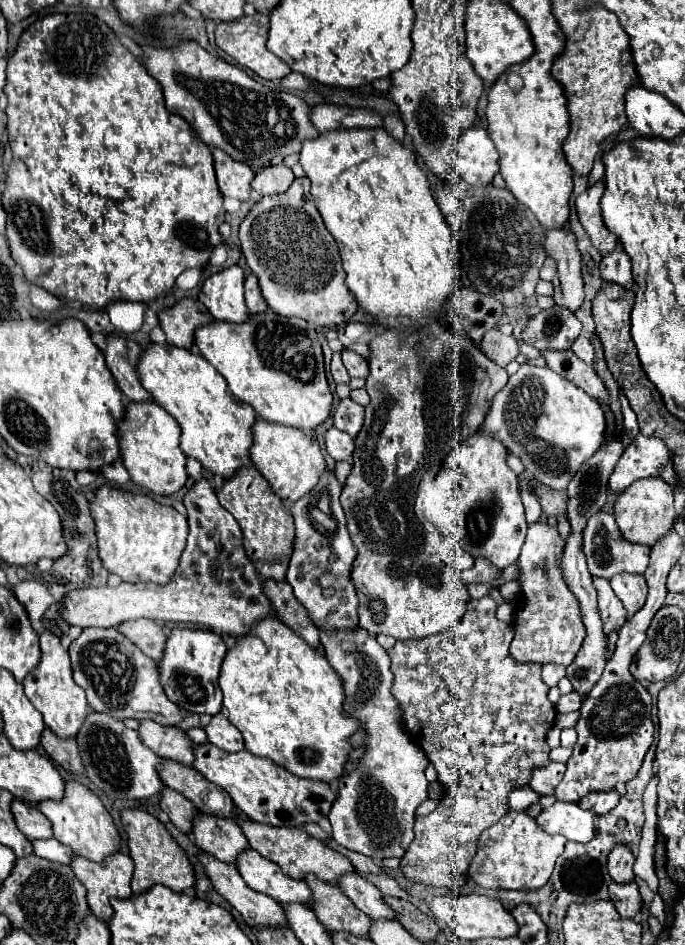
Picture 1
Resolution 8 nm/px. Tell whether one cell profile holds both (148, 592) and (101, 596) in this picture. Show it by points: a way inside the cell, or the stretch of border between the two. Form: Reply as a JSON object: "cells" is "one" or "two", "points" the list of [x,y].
{"cells":"one","points":[[124,597]]}

